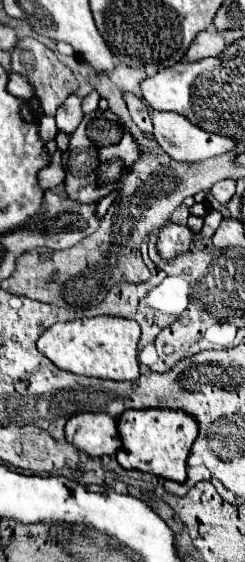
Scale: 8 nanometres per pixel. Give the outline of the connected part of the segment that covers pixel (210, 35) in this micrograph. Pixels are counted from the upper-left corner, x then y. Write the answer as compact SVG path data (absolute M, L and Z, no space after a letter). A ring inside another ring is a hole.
M207 27L191 43L191 47L187 51L187 59L199 61L199 59L205 59L205 57L217 57L225 47L227 47L227 41L213 27Z

